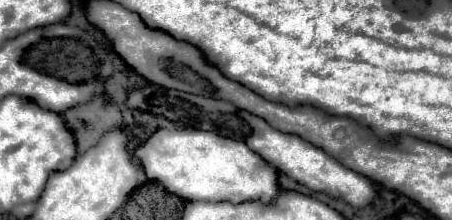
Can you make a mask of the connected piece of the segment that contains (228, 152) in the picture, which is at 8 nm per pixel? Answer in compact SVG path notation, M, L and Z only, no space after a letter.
M163 127L163 129L157 129L155 133L151 133L147 137L147 141L137 145L133 155L143 165L147 179L159 181L169 193L175 193L189 201L231 201L231 203L241 203L241 201L251 201L251 199L273 201L277 197L277 193L281 191L277 185L277 169L273 165L263 161L245 143L221 137L211 131Z

